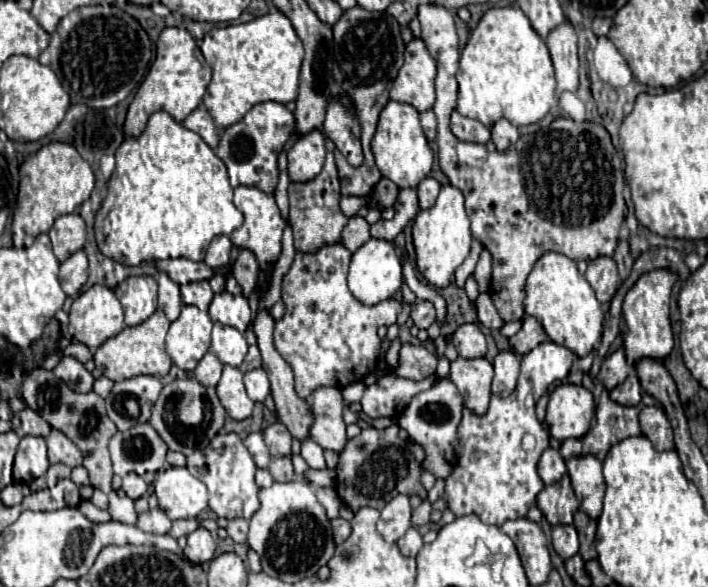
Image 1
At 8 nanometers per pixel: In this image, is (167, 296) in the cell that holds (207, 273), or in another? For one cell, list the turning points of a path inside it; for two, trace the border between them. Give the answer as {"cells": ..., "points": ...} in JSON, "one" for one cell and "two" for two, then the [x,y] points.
{"cells":"two","points":[[159,272],[166,273],[166,275],[168,275],[168,277],[170,277],[172,281],[179,283],[179,286]]}

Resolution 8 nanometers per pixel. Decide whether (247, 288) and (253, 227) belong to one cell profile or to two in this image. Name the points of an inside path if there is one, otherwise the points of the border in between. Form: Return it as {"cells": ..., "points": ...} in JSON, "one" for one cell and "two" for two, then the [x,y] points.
{"cells":"two","points":[[242,250],[247,249],[252,251],[252,253],[254,253],[254,255],[256,256],[256,259],[258,260],[259,273],[257,276],[256,293]]}

